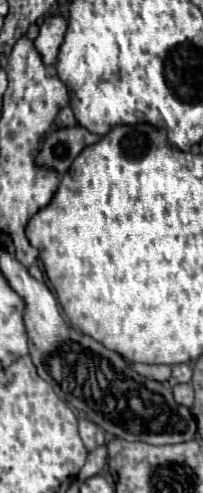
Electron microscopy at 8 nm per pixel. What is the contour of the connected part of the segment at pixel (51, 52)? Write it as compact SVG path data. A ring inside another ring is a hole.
M50 16L40 24L40 34L34 40L36 50L42 54L46 64L54 64L60 44L66 34L66 18L64 16Z

